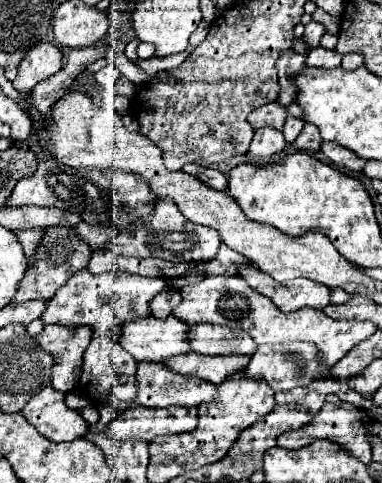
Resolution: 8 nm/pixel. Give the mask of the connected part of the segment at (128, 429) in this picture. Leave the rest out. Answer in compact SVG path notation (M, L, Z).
M128 407L108 425L106 437L122 441L146 441L150 443L158 435L188 433L198 425L198 411L194 407Z

